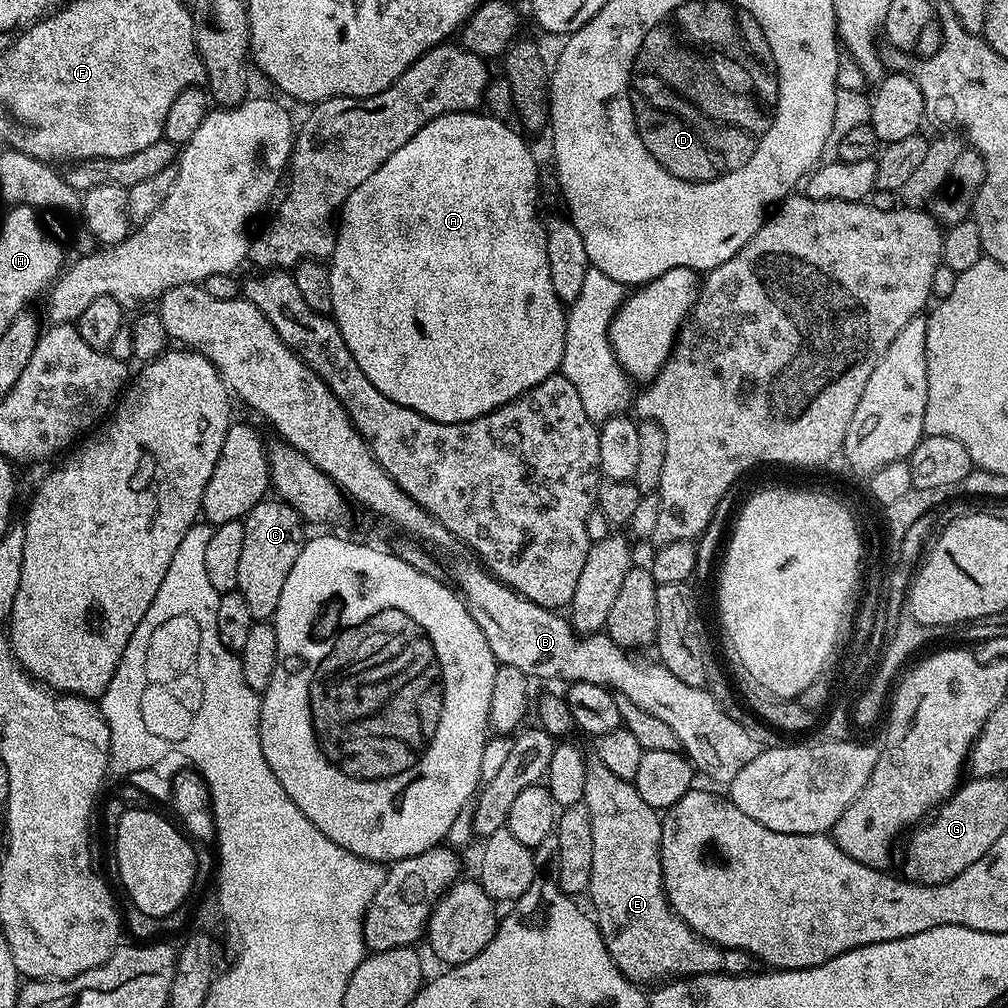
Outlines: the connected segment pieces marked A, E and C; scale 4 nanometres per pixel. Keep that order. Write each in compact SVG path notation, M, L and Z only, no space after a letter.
M480 110L451 112L445 116L434 118L426 126L422 126L422 130L418 130L418 134L414 134L414 138L410 138L410 142L406 142L406 146L394 150L394 154L390 154L390 158L386 158L386 162L382 162L382 166L378 166L378 170L374 170L374 174L370 174L370 178L366 178L366 182L362 182L362 186L355 188L346 198L344 205L340 207L338 223L336 224L336 245L328 264L328 281L330 282L330 298L332 299L330 316L331 319L336 321L338 330L342 334L350 354L354 354L354 362L358 362L362 374L366 374L368 381L386 398L398 402L398 406L406 406L410 410L422 414L427 420L446 422L447 424L473 420L479 416L485 416L487 412L493 412L496 408L501 408L506 402L518 398L523 392L529 392L531 388L538 386L546 378L557 375L561 371L560 363L563 358L566 308L554 294L554 285L550 283L550 261L546 258L546 224L543 219L540 221L536 217L536 208L538 209L537 188L539 186L538 161L536 162L535 158L532 157L527 142L523 140L525 137L515 127L512 129L510 125L503 124L498 117L483 116L482 113L483 111Z
M589 759L582 803L590 810L590 830L594 830L594 862L590 862L590 882L586 896L592 899L591 911L596 925L604 935L606 950L625 981L652 986L669 978L709 974L749 975L753 971L752 964L754 965L754 957L749 952L737 948L720 948L709 940L703 940L670 906L668 896L664 893L660 862L662 816L657 809L642 802L642 794L638 794L635 783L618 778L618 774L612 773L600 760Z
M239 422L229 424L226 442L222 442L222 454L218 454L218 462L214 462L214 474L210 474L210 482L206 482L200 510L203 519L213 526L235 520L242 521L244 537L242 538L242 555L238 558L236 586L242 598L246 598L246 607L250 609L253 621L256 622L268 622L275 617L278 610L278 598L282 598L282 586L290 574L290 569L294 567L294 562L298 562L298 554L306 539L305 521L289 504L283 502L256 504L267 492L270 492L268 454L265 445L260 445L259 434L248 424L239 424Z

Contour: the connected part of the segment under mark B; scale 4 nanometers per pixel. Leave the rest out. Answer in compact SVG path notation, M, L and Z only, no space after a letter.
M471 563L454 565L452 576L468 613L474 622L478 622L478 630L486 634L486 642L490 642L497 665L514 666L514 670L522 670L522 674L529 678L536 679L537 676L540 680L585 680L630 698L634 706L642 706L646 714L654 714L654 718L666 722L666 726L678 734L680 748L688 759L712 780L731 782L743 764L756 757L756 740L744 736L741 722L721 712L719 705L713 702L708 704L712 716L704 716L704 688L678 682L678 678L659 662L639 664L631 660L628 657L631 655L619 648L607 634L577 635L571 623L563 615L560 617L559 611L530 602L477 563Z

